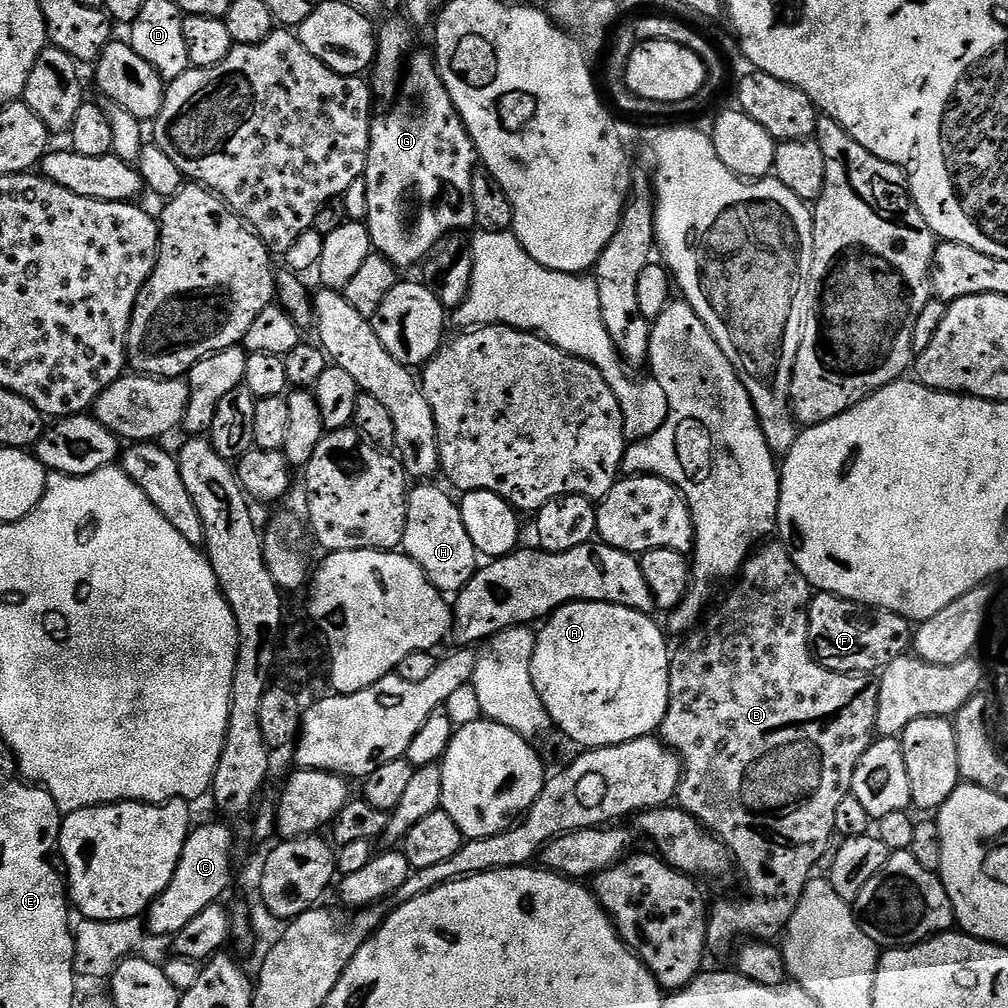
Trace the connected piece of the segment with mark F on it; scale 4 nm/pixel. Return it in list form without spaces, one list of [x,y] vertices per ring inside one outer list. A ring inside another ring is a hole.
[[[820,592],[813,595],[812,605],[808,607],[808,643],[823,668],[845,674],[876,674],[913,647],[914,628],[904,616],[843,600],[841,596],[831,596],[829,592]]]

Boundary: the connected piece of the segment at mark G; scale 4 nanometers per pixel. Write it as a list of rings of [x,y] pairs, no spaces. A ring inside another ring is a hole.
[[[417,51],[407,61],[406,79],[402,88],[405,93],[416,95],[416,105],[404,104],[393,112],[384,112],[375,117],[370,130],[368,161],[363,180],[366,182],[368,203],[368,233],[372,247],[379,255],[386,257],[398,270],[423,265],[436,251],[438,245],[453,234],[460,234],[463,228],[472,228],[476,223],[472,201],[472,176],[478,167],[476,147],[446,90],[440,80],[435,59]]]

